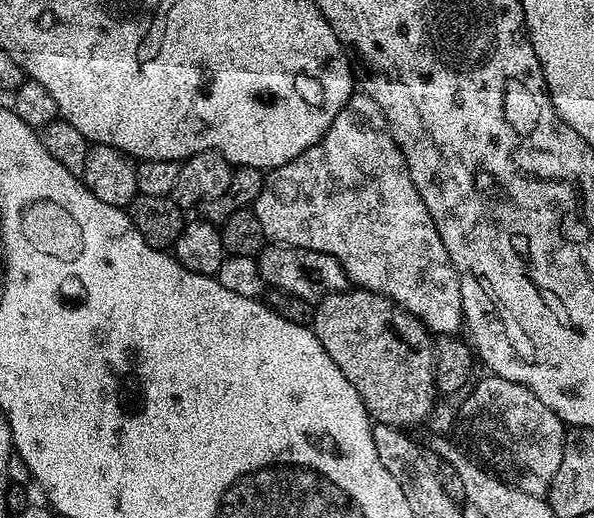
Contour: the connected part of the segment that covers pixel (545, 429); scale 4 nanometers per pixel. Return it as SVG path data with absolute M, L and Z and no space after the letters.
M492 373L486 376L479 383L474 382L466 399L460 400L460 426L465 426L474 449L501 479L523 493L544 496L559 470L559 461L563 461L566 424L531 389Z

